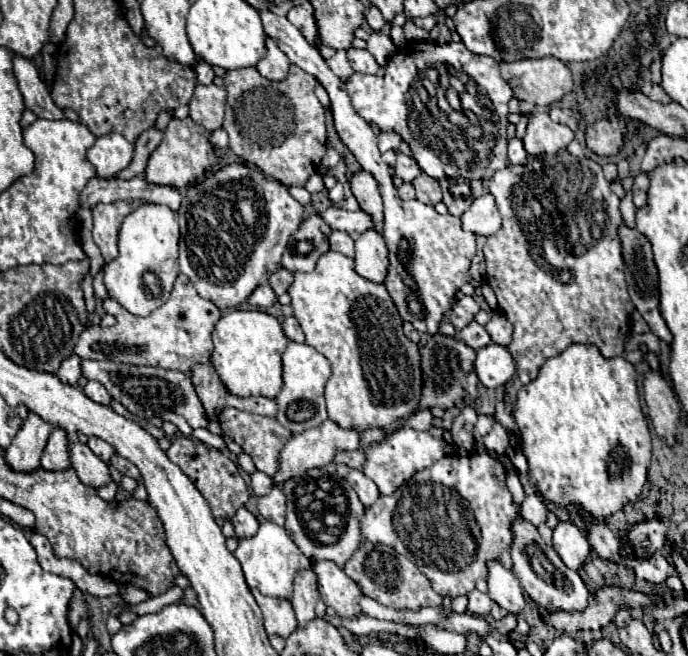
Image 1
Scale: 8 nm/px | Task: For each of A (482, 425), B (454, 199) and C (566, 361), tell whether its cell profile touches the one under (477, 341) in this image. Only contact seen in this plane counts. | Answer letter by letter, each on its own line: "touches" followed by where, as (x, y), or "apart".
A: apart
B: apart
C: apart

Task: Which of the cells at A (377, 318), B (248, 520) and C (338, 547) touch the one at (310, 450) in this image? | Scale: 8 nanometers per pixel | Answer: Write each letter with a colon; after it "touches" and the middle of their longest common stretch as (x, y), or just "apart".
A: touches (344, 426)
B: apart
C: touches (301, 474)

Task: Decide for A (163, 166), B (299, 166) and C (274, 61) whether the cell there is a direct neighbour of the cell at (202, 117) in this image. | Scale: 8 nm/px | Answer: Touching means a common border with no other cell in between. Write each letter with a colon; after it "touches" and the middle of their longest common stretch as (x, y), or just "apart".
A: touches (198, 124)
B: touches (225, 105)
C: apart

